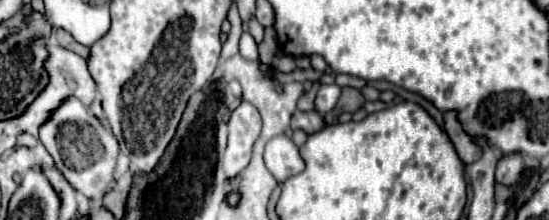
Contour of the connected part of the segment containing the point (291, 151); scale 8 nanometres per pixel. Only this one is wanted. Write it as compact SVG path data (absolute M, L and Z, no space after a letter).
M275 136L273 140L269 140L265 148L265 164L279 182L305 170L305 162L299 156L299 148L289 136Z

